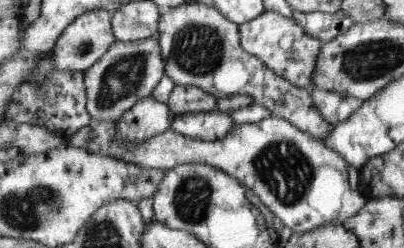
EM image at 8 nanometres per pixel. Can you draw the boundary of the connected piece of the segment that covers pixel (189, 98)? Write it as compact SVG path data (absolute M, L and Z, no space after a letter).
M177 85L168 105L175 116L190 112L212 112L217 109L217 99L202 88Z

